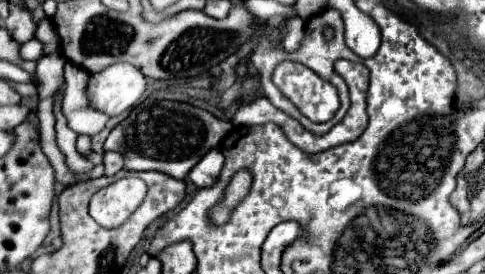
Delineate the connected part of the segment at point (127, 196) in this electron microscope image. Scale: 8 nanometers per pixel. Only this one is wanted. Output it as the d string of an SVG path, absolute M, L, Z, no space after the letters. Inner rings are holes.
M126 177L98 190L90 198L90 216L104 228L126 222L145 198L147 186L137 177Z

